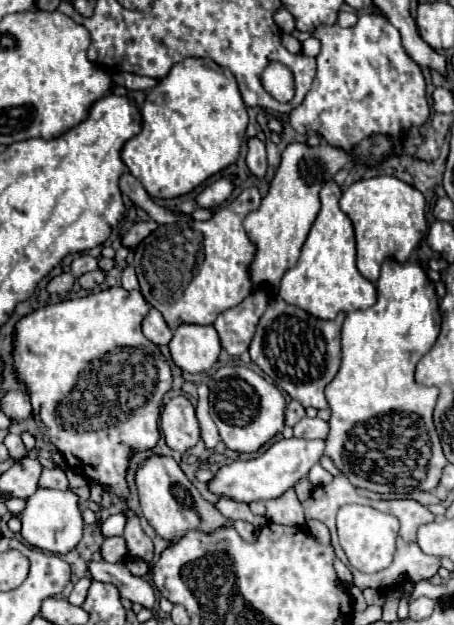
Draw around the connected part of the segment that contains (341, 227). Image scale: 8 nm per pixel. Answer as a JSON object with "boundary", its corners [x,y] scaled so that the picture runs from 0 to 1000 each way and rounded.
{"boundary":[[[736,288],[714,294],[714,301],[705,304],[709,333],[665,394],[661,416],[648,429],[639,429],[626,438],[612,464],[612,470],[630,483],[709,512],[736,512],[744,499],[802,496],[828,483],[824,454],[811,451],[784,429],[784,384],[775,374],[771,349],[744,330],[749,314],[753,314],[753,304]]]}

